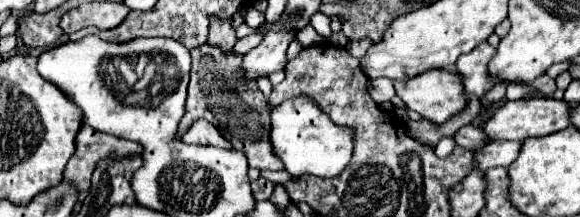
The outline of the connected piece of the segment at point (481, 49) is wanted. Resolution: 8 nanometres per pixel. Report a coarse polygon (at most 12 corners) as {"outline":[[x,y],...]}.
{"outline":[[483,42],[459,56],[457,72],[469,94],[483,98],[495,86],[487,70],[495,48]]}

